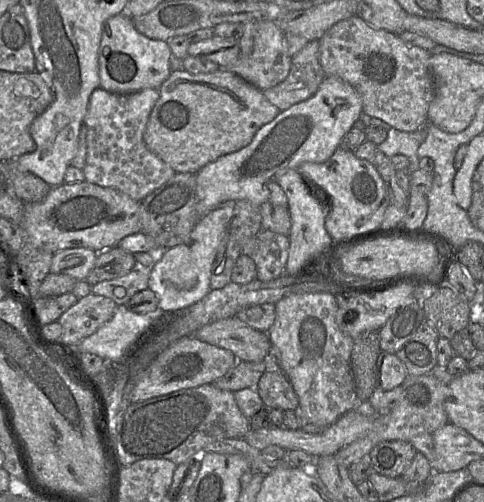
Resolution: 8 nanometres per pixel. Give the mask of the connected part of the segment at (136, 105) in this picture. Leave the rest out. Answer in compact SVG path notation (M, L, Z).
M98 87L92 92L84 118L88 129L87 157L83 168L86 181L116 189L141 201L176 174L147 148L143 139L150 113L159 96L156 88L118 94Z

